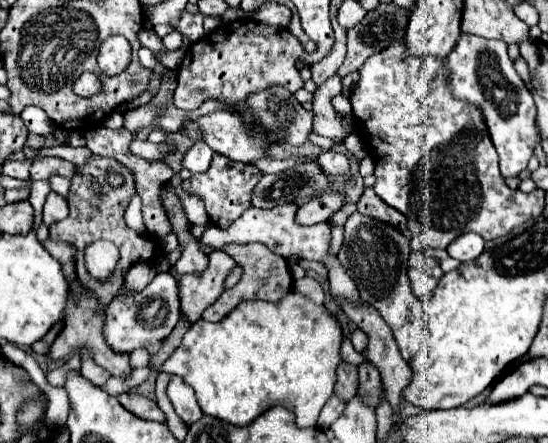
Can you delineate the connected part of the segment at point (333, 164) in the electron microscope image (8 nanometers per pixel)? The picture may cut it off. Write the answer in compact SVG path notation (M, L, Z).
M323 151L317 157L317 163L321 165L321 169L327 175L345 175L349 171L349 167L351 167L349 157L343 155L343 153L337 153L337 151Z

